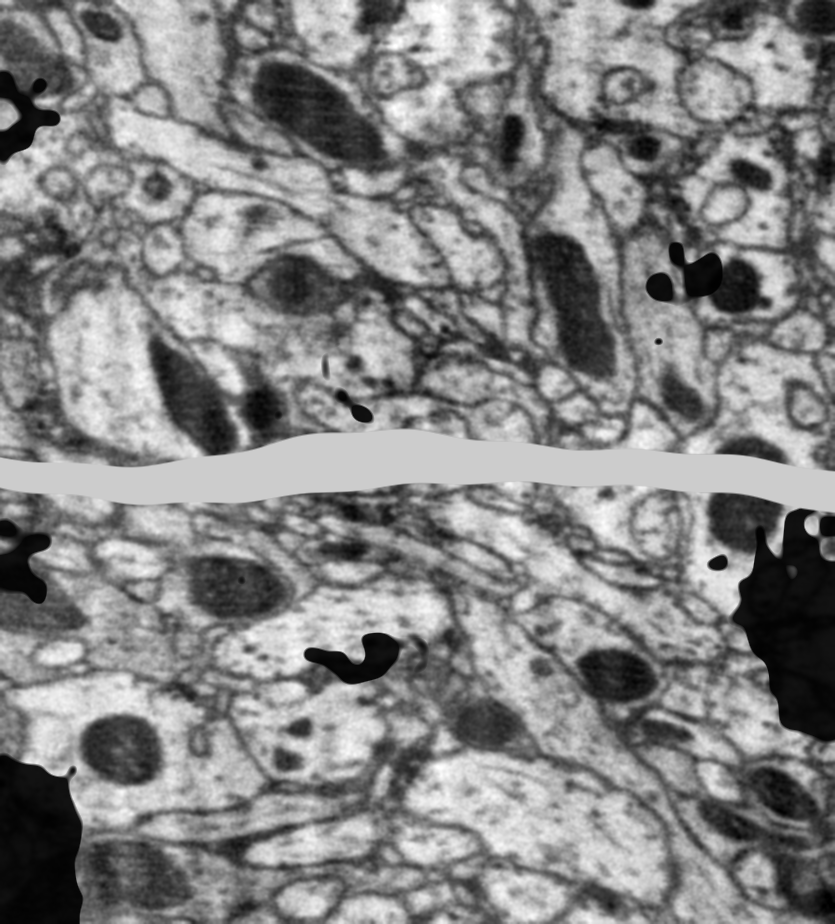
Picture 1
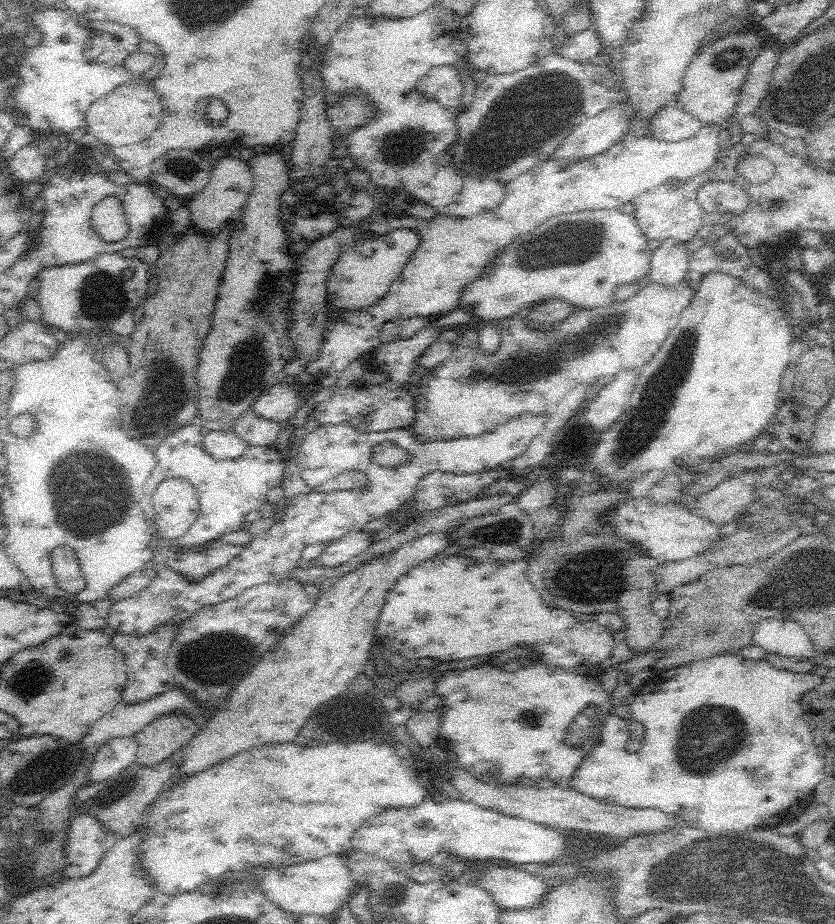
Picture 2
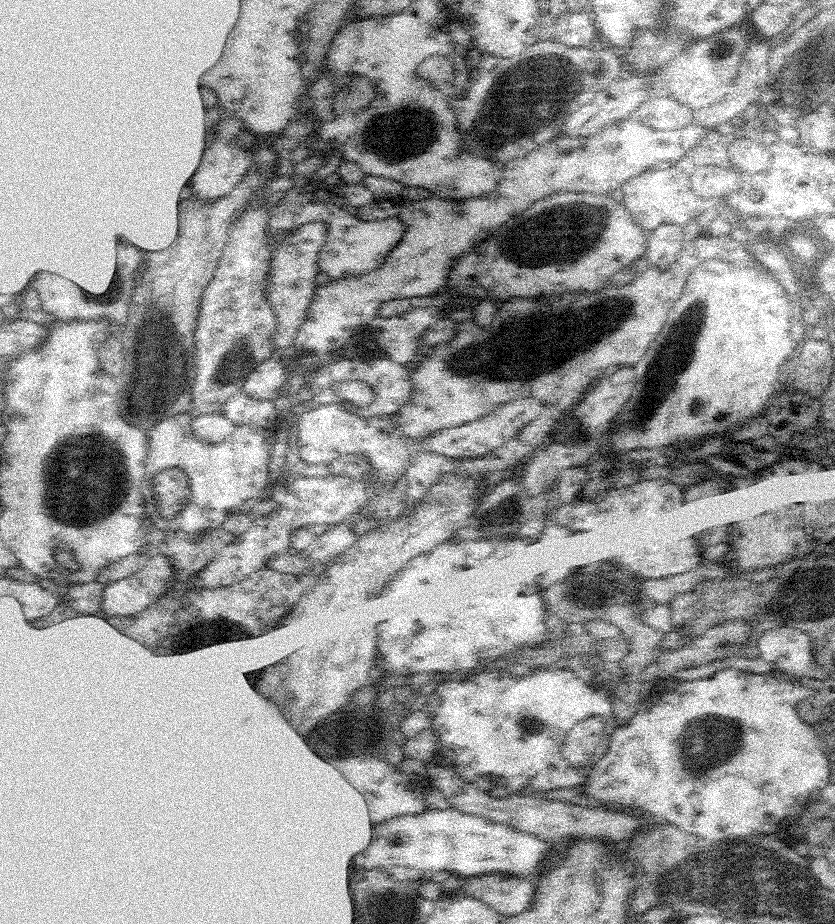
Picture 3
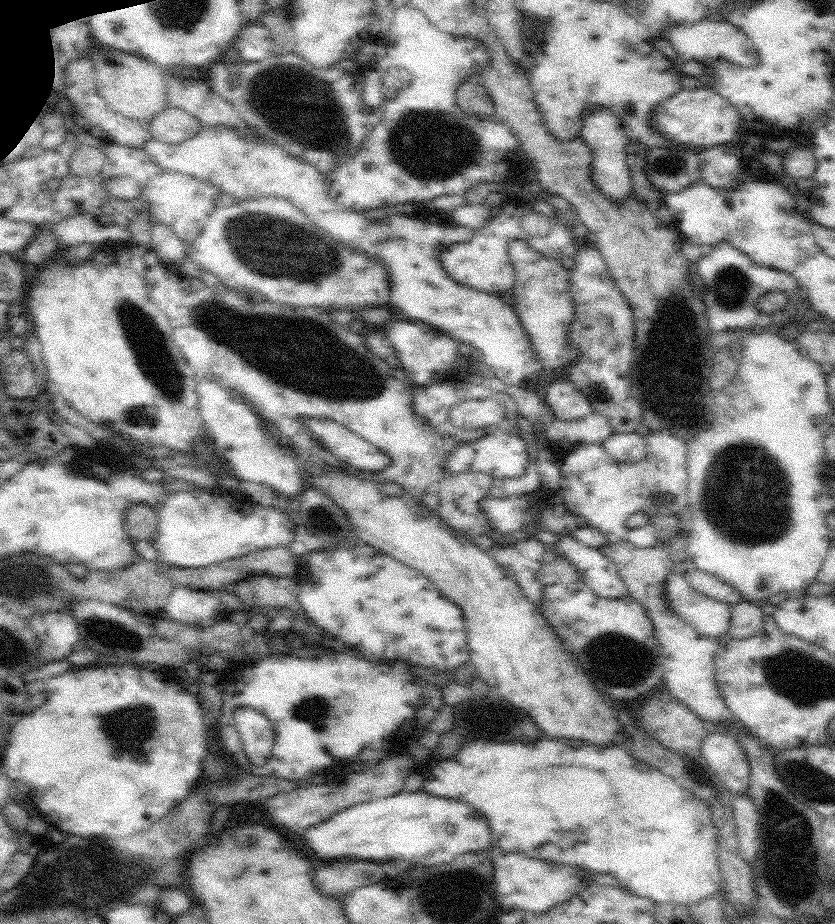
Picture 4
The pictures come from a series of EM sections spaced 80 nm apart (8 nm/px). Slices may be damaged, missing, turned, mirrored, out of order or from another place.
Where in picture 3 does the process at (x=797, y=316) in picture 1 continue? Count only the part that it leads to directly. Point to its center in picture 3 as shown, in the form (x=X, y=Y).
(x=12, y=338)

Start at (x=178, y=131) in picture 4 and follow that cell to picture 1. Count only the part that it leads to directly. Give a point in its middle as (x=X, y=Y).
(x=153, y=101)

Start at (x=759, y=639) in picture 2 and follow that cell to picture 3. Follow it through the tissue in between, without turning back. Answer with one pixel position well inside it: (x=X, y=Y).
(x=789, y=650)

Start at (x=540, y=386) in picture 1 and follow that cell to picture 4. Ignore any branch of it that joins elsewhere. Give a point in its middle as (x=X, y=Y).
(x=566, y=402)

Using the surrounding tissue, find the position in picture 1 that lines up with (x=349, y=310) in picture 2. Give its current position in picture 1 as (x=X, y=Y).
(x=486, y=283)

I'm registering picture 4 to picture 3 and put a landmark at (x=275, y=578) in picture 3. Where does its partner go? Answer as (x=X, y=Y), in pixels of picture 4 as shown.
(x=556, y=589)

